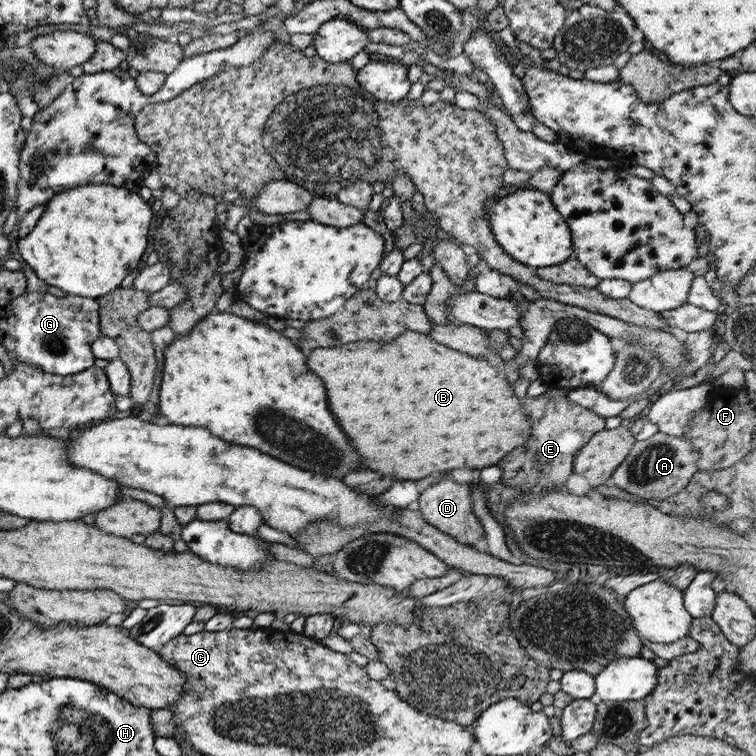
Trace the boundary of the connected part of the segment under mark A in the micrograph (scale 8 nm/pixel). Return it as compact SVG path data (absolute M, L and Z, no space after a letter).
M657 431L647 440L635 441L623 462L611 473L610 487L621 488L644 499L665 500L681 490L696 473L698 450L683 437Z

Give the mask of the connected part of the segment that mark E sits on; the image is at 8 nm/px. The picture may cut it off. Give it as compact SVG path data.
M565 393L564 399L550 399L547 395L523 397L520 400L522 411L531 422L531 432L523 446L507 452L499 466L503 470L500 482L511 488L552 488L564 486L567 476L572 472L574 454L596 432L604 429L604 418L573 404Z

